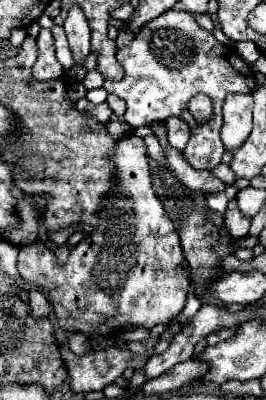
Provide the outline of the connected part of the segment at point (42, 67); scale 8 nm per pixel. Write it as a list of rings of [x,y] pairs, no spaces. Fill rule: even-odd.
[[[42,29],[38,39],[36,39],[38,47],[40,47],[40,55],[38,61],[32,67],[32,77],[36,81],[52,81],[52,79],[60,79],[64,69],[56,59],[56,51],[54,51],[54,37],[50,35],[50,29]]]

